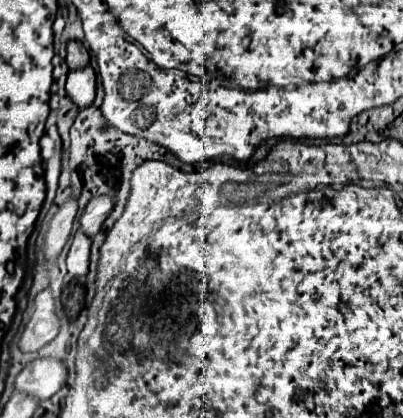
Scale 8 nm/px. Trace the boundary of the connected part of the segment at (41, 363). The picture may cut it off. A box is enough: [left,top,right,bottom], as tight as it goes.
[16,357,68,399]

